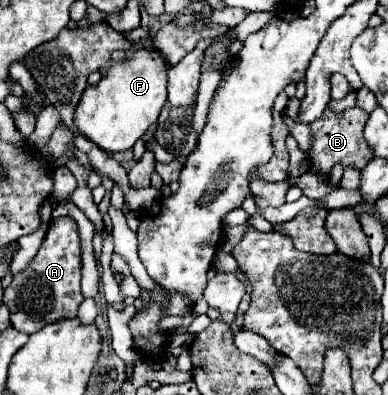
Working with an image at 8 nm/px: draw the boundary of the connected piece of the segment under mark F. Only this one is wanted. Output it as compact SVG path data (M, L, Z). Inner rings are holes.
M140 45L130 59L112 63L108 75L92 89L88 87L74 113L74 129L84 133L90 141L100 145L108 153L132 149L132 145L146 133L146 129L158 119L166 103L168 61L156 47Z

